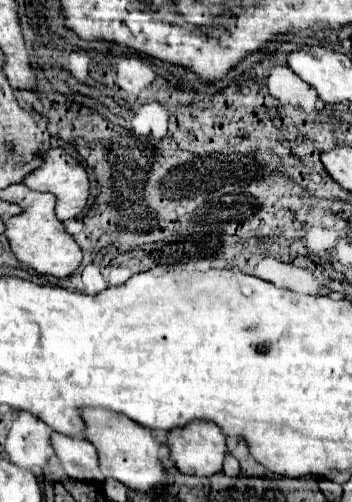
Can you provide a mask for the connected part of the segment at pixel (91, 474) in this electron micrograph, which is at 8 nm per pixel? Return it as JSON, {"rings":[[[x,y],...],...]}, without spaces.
{"rings":[[[52,431],[50,439],[52,439],[52,449],[60,459],[60,465],[68,479],[90,482],[100,479],[101,470],[92,443],[56,431]]]}

